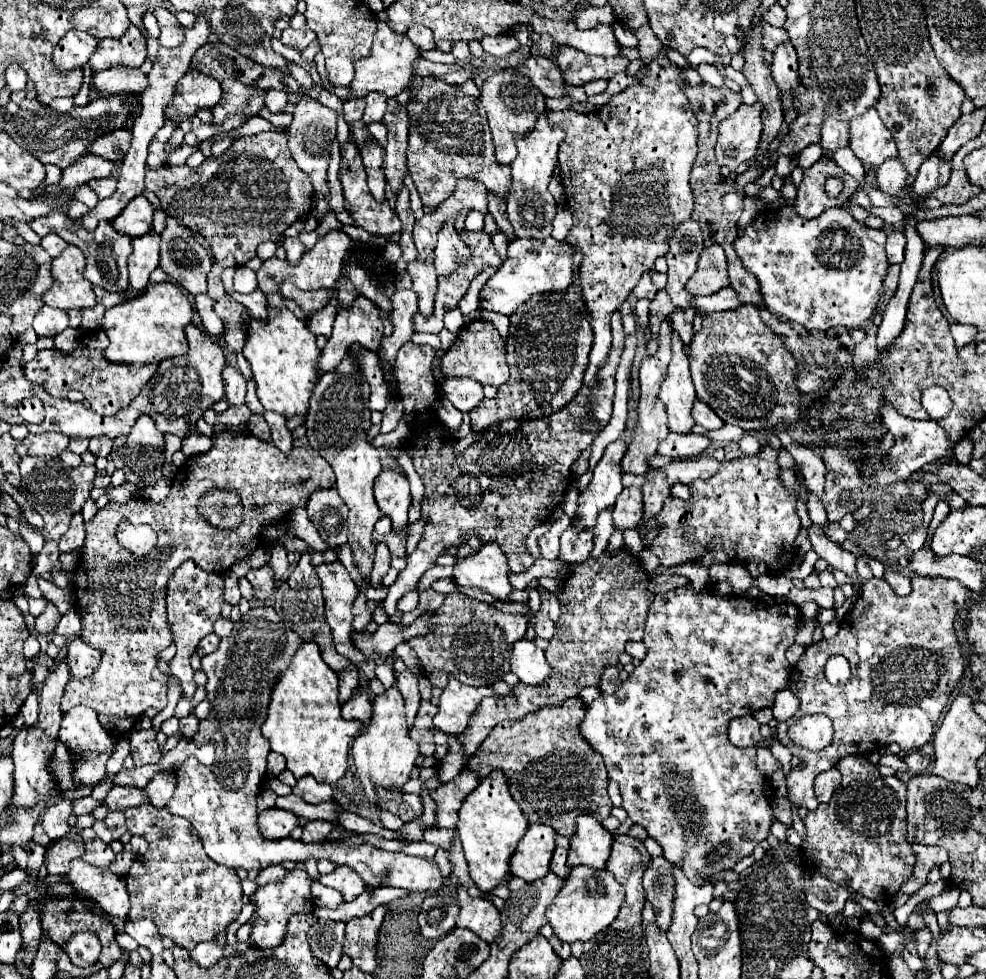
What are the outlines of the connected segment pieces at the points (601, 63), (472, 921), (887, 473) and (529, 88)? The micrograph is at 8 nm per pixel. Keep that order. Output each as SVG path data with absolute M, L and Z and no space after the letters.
M560 45L556 63L560 71L564 73L564 81L568 85L584 85L594 79L610 79L616 73L622 73L628 69L630 61L624 55L618 57L594 57L586 55L580 49Z
M458 887L458 905L460 915L456 927L474 931L486 943L492 943L500 935L500 913L488 899L474 899L466 887Z
M884 403L882 405L882 421L888 429L888 433L894 435L896 443L894 447L888 451L886 459L880 461L880 465L876 467L874 475L876 475L876 483L878 485L890 485L896 481L904 481L906 477L910 477L910 473L918 471L922 465L932 463L934 459L940 459L946 455L946 451L950 449L950 441L944 433L944 429L936 423L936 421L914 421L914 419L906 419L902 417L898 411L894 411L892 405Z
M502 69L484 79L480 89L480 101L488 113L488 125L492 131L494 147L496 147L496 161L502 165L510 165L516 157L516 133L526 135L532 131L538 115L544 111L544 95L536 89L528 77L522 73L514 73L512 69Z

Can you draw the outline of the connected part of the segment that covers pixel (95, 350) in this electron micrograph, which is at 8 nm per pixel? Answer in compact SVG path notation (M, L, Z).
M96 329L80 341L74 353L64 355L56 349L38 351L38 355L24 365L24 375L42 385L46 393L52 397L66 397L68 391L76 389L84 393L84 397L90 401L92 409L100 415L116 415L120 409L126 409L130 401L140 393L140 389L148 383L148 379L154 375L158 365L116 365L104 359L104 349L108 347L108 337L102 329Z

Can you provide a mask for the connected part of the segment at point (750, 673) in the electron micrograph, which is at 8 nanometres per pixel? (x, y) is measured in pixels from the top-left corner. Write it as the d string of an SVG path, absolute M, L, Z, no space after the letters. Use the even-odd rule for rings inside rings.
M688 585L688 588L682 587L664 594L657 594L654 603L648 609L648 619L646 619L646 629L644 629L644 639L642 639L642 643L648 649L646 657L634 669L634 673L622 682L616 693L612 693L612 695L600 693L598 699L588 705L588 713L586 713L586 719L580 727L580 731L582 731L584 739L604 757L608 777L620 785L620 793L622 793L622 799L624 799L622 807L626 809L628 817L636 825L642 825L648 831L648 835L654 841L660 843L660 847L664 851L664 859L668 859L674 865L682 863L686 877L690 877L690 881L696 881L696 885L710 883L710 875L714 875L714 873L734 869L734 865L742 857L752 855L754 847L770 835L770 825L774 821L774 815L772 815L772 797L774 797L772 783L770 783L770 779L766 779L756 769L756 751L734 747L728 741L728 723L736 717L750 715L750 713L754 713L762 707L772 707L776 693L788 687L790 663L786 661L784 653L790 645L794 645L796 629L798 629L798 609L794 605L792 605L792 617L788 617L782 605L766 605L758 599L750 599L750 597L742 597L742 595L720 597L712 589L702 589L700 593L695 593L692 585ZM724 843L728 843L730 851L712 861L710 855Z

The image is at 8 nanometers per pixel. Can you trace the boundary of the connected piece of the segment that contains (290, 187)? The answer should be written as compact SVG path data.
M266 131L250 137L240 137L232 143L228 151L220 157L206 157L206 161L198 169L188 169L188 165L180 167L146 167L146 189L152 191L160 199L160 207L166 215L176 217L192 231L200 233L210 251L212 251L212 271L208 273L208 297L218 301L224 297L222 291L222 271L226 267L240 267L246 265L252 257L256 257L256 247L264 241L278 241L278 235L284 233L296 219L304 217L312 209L314 193L308 175L296 165L286 147L286 133Z

